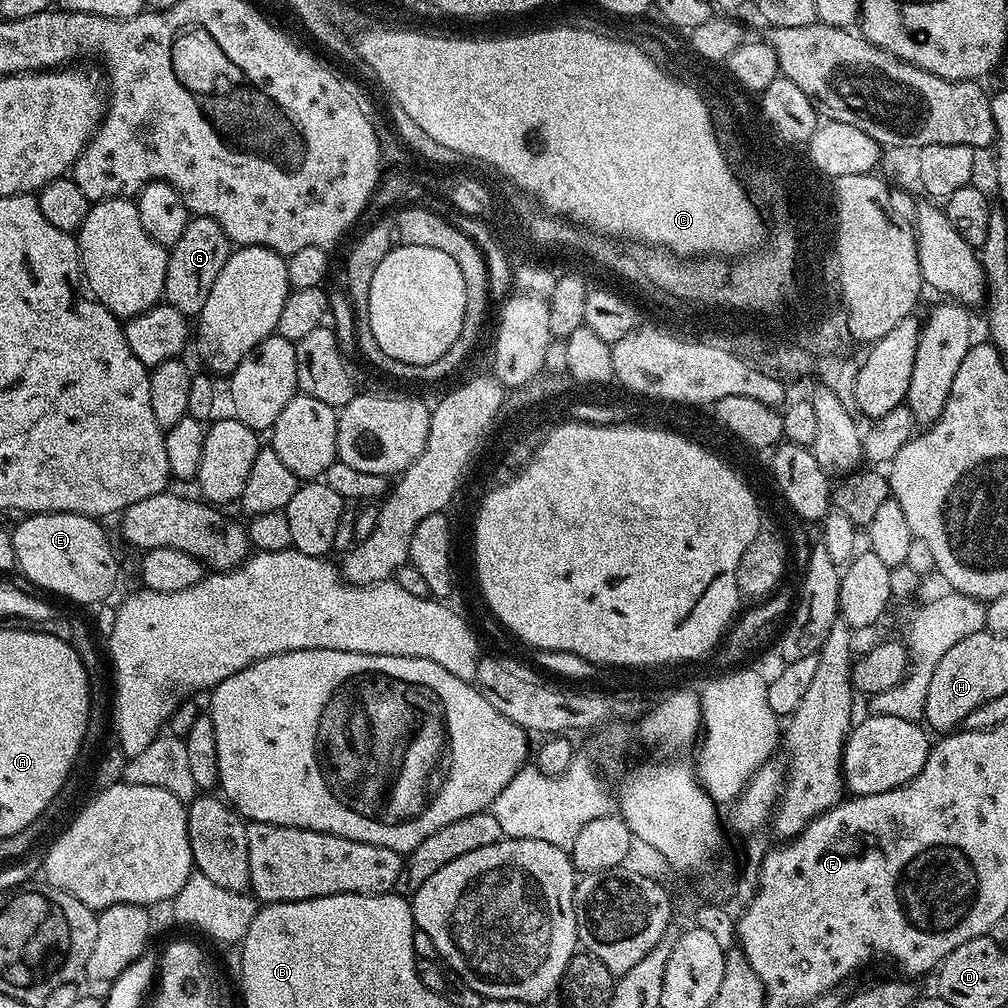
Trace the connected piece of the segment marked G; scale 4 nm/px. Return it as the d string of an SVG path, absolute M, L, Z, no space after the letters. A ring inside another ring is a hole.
M192 216L186 230L182 230L182 238L178 238L178 242L169 251L163 299L182 315L195 317L202 310L202 306L206 306L210 289L214 287L218 274L222 274L222 266L226 266L233 251L234 245L228 239L226 230L222 230L222 226L214 222L214 218Z

